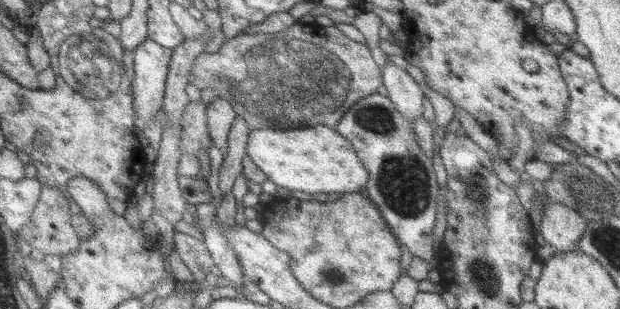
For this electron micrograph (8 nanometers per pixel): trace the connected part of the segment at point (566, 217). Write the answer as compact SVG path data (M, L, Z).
M547 201L540 218L539 234L553 254L576 251L576 243L582 238L586 219L575 210L557 202Z

